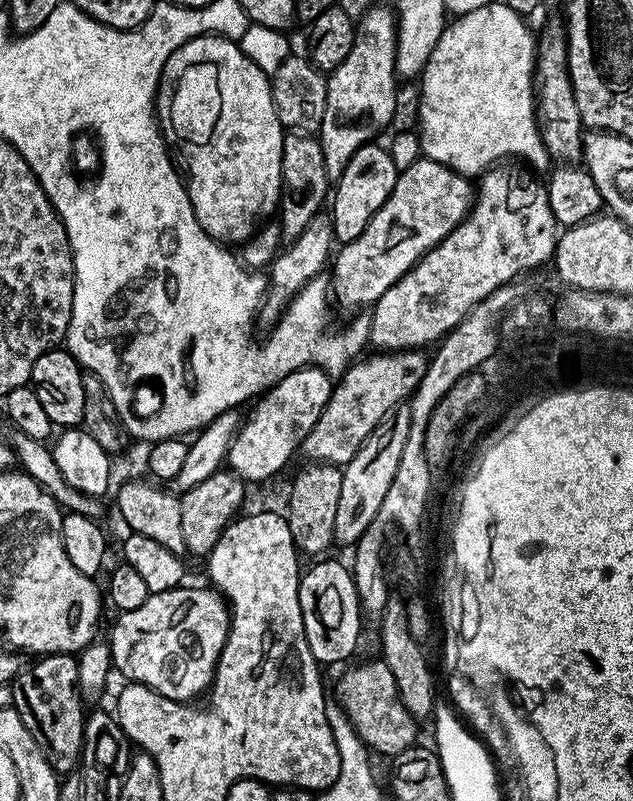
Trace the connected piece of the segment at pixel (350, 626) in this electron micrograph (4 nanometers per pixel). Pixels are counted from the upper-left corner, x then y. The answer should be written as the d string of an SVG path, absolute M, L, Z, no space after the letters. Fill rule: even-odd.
M320 558L315 561L316 564L312 569L305 571L300 578L300 589L298 590L298 598L300 599L300 605L302 606L302 622L304 623L304 629L306 630L306 642L310 642L310 650L314 654L316 663L321 666L327 666L327 664L340 664L343 660L348 660L352 656L352 651L356 648L356 643L360 640L360 616L362 617L362 609L360 606L360 595L356 589L356 583L352 577L349 565L347 563L339 564L336 560L324 560L328 558Z

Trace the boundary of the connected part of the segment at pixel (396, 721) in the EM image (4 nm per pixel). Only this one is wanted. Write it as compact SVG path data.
M376 658L369 664L360 664L357 668L342 673L336 684L336 692L340 695L338 703L355 728L360 741L373 753L381 752L387 758L394 758L402 754L402 750L417 743L418 721L410 714L410 710L406 710L394 674L390 674L390 666L386 666L383 658Z

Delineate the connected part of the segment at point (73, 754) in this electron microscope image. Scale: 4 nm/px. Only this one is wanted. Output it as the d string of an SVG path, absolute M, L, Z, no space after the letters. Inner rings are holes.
M67 652L41 655L25 667L11 685L12 704L22 718L26 730L38 742L46 762L57 774L77 771L84 754L84 722L86 701L80 694L77 657Z

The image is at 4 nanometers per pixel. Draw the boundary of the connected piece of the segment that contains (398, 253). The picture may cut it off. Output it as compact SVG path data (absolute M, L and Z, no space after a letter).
M419 159L414 161L405 172L403 169L397 175L394 190L390 190L390 198L384 203L382 210L378 210L378 214L370 218L366 230L358 234L358 238L354 238L349 244L343 245L339 249L340 253L338 251L335 253L334 263L330 268L330 271L332 270L330 292L348 308L364 310L364 307L367 309L375 305L376 300L382 298L382 294L386 294L390 286L394 286L394 282L401 280L430 249L438 246L438 242L442 242L446 234L453 232L467 218L468 211L472 208L474 184L469 177L458 174L433 160Z

